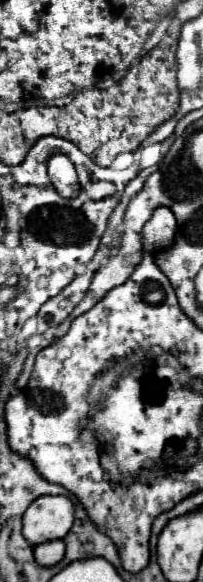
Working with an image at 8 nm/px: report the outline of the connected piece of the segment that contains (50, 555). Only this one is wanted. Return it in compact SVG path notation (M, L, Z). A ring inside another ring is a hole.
M52 540L40 546L34 546L34 558L40 566L56 566L64 558L64 542L62 540Z

